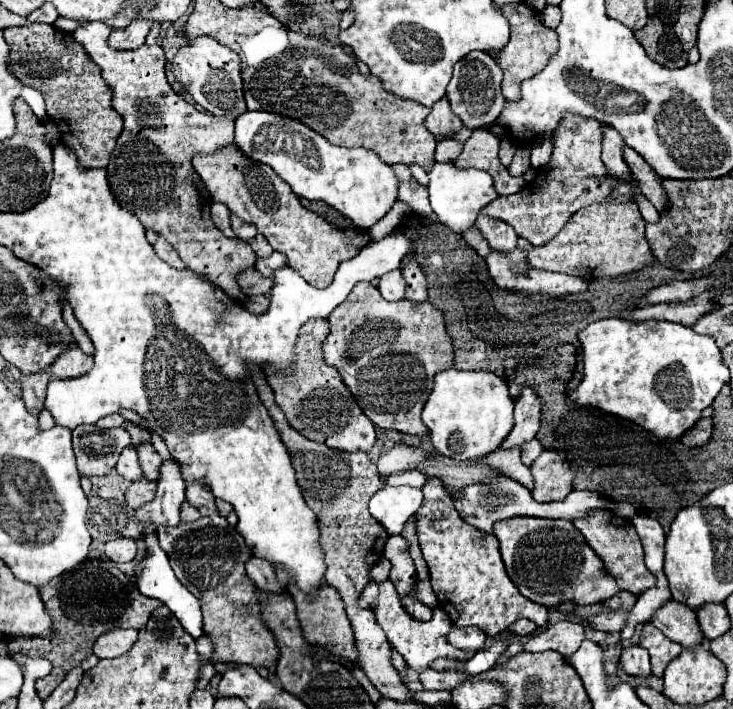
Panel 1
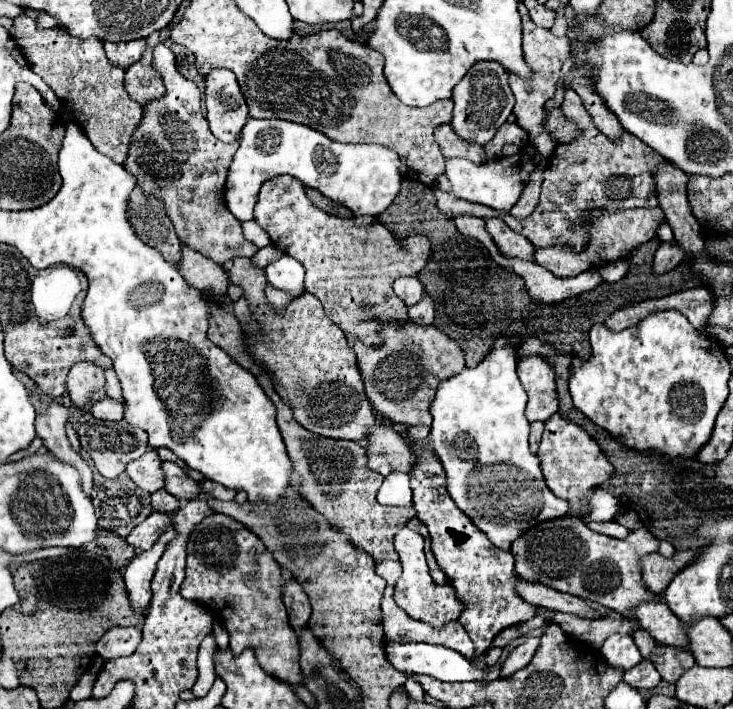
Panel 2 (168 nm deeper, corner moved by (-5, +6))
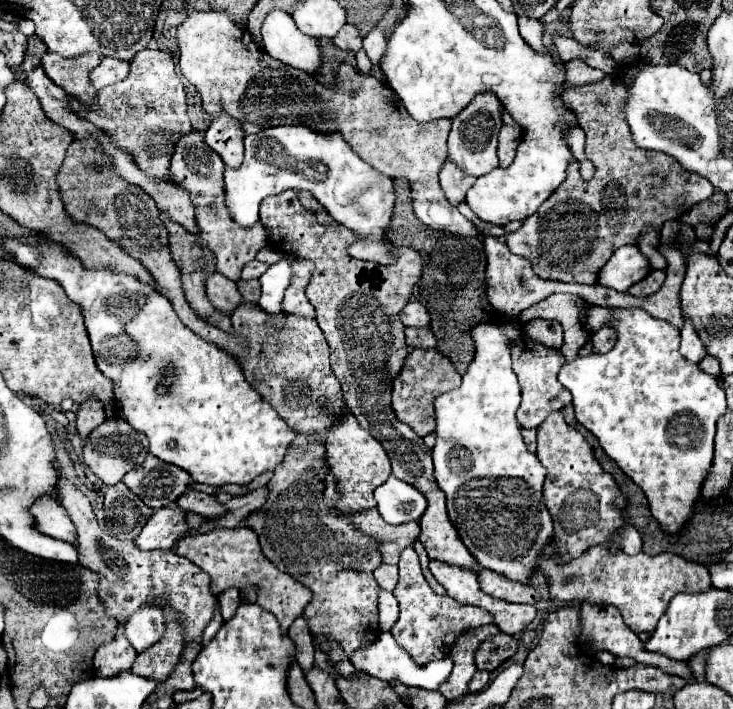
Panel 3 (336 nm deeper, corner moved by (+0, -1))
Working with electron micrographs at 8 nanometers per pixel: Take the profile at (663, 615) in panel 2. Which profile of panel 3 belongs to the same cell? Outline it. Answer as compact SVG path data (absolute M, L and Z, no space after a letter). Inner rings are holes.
M698 652L688 660L688 666L696 680L704 680L704 662L706 662L706 652Z

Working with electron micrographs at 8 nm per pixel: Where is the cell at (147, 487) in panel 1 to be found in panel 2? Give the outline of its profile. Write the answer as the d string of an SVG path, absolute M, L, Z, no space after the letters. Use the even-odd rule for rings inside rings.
M161 489L161 491L157 491L157 493L153 493L151 495L151 505L155 507L155 509L159 509L159 511L177 511L179 507L181 507L181 503L171 495L171 493L167 493L165 489Z

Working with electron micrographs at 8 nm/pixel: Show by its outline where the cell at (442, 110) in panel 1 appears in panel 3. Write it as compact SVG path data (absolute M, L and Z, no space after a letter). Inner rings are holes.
M446 160L442 164L442 170L440 170L440 184L442 184L442 190L446 194L446 198L450 200L450 204L458 204L464 200L466 196L466 190L476 182L478 178L462 172L452 160Z

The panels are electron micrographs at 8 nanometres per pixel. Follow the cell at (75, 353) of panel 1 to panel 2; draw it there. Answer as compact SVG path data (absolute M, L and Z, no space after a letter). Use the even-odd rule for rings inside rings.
M77 363L71 367L67 377L67 391L71 395L71 401L75 407L85 409L91 395L99 391L105 385L103 369L99 369L93 363Z

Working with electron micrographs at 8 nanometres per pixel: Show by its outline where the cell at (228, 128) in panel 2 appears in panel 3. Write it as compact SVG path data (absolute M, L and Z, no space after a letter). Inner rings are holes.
M226 112L214 114L208 130L204 132L204 138L206 138L206 144L216 154L220 154L220 158L224 160L226 166L238 168L238 164L242 164L244 130L236 118L232 118Z

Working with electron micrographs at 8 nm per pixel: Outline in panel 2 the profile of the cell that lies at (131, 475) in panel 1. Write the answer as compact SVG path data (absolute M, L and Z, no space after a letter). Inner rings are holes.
M153 449L141 455L139 459L131 461L131 465L127 465L127 475L135 481L137 487L141 487L147 493L155 493L165 487L161 459Z

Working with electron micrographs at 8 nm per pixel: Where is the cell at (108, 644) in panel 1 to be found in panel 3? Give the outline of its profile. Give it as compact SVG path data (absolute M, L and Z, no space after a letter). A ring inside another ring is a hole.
M118 632L118 636L112 642L102 644L96 650L96 654L94 654L96 676L102 676L102 678L116 676L116 674L128 670L134 664L136 656L138 656L138 652L132 648L132 644L126 640L126 636L122 632Z

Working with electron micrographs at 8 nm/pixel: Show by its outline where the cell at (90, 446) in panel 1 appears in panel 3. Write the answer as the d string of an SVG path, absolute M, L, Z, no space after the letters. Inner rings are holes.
M112 418L112 420L106 420L104 424L100 424L94 432L90 432L84 438L84 448L82 448L86 466L108 486L118 484L130 468L140 466L144 462L146 454L148 454L146 436L142 436L142 432L134 432L134 428L130 428L130 424L126 424L120 418Z

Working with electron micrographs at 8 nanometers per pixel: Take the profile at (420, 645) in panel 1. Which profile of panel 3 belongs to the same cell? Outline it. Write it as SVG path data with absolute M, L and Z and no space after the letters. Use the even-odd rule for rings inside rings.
M386 590L380 592L378 612L380 612L380 630L390 632L396 622L396 598L392 592L386 592Z

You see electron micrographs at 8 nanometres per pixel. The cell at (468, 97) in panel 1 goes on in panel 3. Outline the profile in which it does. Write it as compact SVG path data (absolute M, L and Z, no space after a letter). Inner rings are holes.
M492 92L476 94L474 100L466 108L462 108L452 120L452 130L448 136L448 158L454 160L464 172L470 172L472 176L488 174L498 166L496 142L500 128L502 128L502 104L496 98L496 94Z

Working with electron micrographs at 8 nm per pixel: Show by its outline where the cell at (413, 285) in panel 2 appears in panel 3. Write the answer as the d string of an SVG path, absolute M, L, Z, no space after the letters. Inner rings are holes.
M410 300L406 308L402 308L400 320L404 326L428 326L430 324L430 316L418 300Z

